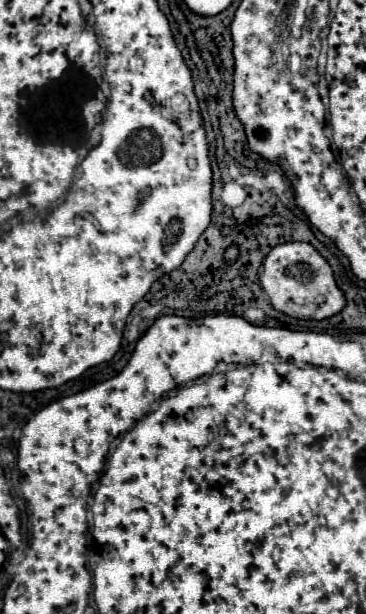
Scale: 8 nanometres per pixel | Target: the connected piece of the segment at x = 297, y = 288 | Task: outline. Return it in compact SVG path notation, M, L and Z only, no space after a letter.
M286 242L272 248L262 264L260 284L270 296L272 306L292 318L324 320L346 306L344 292L338 288L330 264L308 242Z

